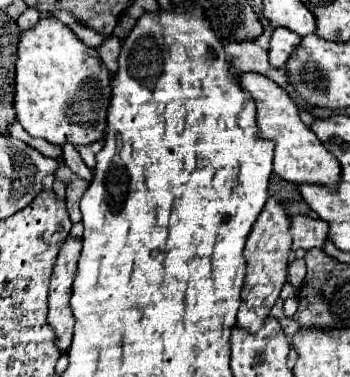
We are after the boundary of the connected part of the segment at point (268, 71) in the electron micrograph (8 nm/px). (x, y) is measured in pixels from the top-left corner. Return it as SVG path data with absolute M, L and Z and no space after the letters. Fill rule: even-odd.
M227 41L225 43L225 53L227 53L227 59L231 61L231 65L237 73L253 71L253 73L265 75L271 81L275 81L277 85L285 87L289 91L289 95L293 97L293 89L287 83L285 71L283 69L273 69L269 65L267 51L257 47L253 41Z

